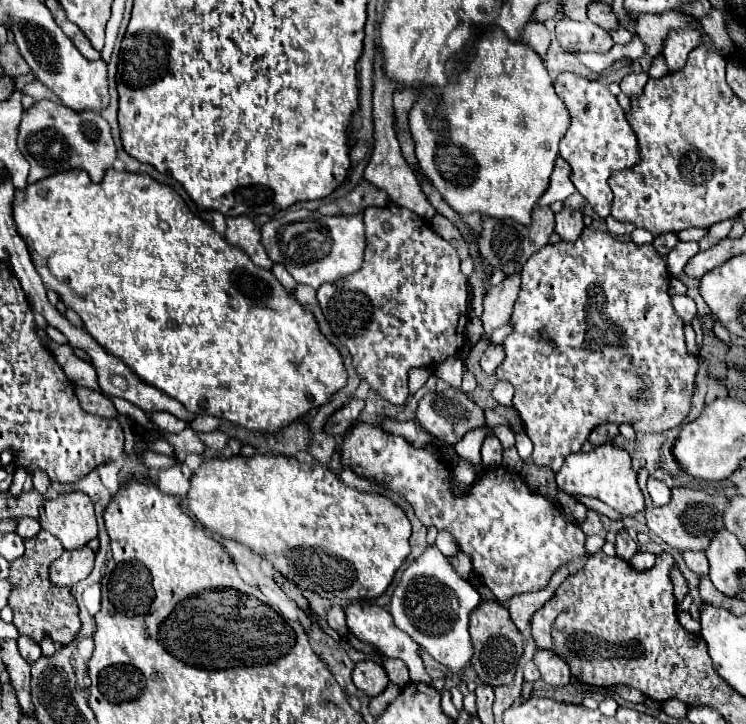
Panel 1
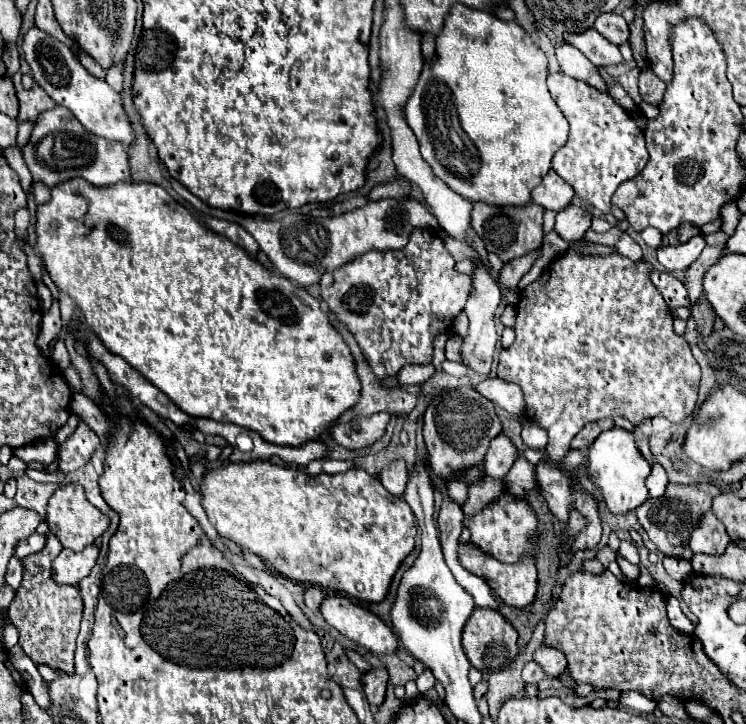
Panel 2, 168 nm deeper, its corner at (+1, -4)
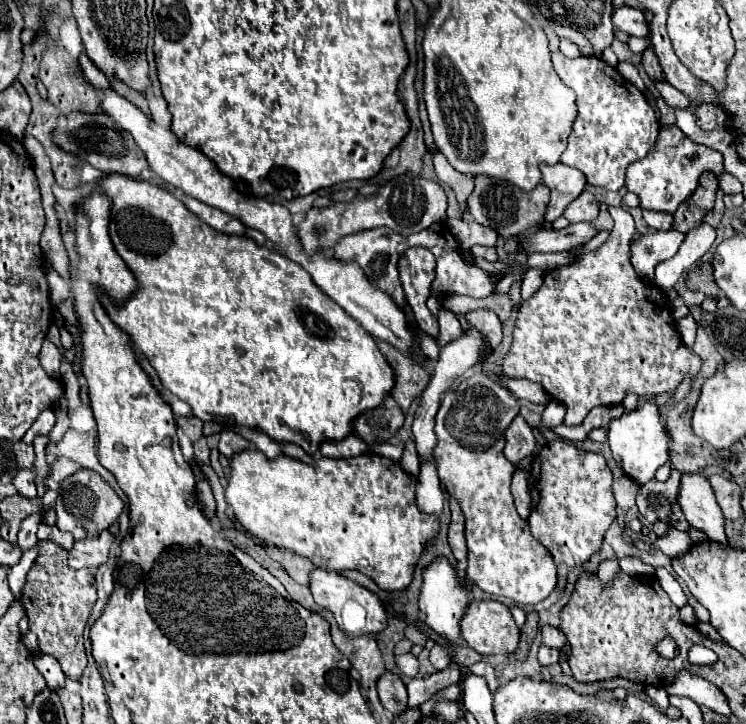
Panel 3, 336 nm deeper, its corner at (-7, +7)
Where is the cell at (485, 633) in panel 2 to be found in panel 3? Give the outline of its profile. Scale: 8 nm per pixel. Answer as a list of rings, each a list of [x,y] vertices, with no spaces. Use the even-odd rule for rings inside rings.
[[[472,601],[460,621],[464,641],[480,655],[512,655],[520,631],[510,609],[498,601]]]

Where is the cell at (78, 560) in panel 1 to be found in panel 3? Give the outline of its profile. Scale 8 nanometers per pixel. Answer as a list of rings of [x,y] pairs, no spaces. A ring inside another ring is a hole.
[[[102,531],[96,539],[80,539],[68,551],[68,565],[72,569],[96,569],[108,559],[110,545],[114,535],[110,531]]]

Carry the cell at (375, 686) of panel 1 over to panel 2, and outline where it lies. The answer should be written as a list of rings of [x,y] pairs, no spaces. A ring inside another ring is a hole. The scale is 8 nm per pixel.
[[[372,668],[362,676],[362,686],[364,694],[370,706],[380,706],[386,696],[386,686],[388,686],[388,670],[386,668]]]

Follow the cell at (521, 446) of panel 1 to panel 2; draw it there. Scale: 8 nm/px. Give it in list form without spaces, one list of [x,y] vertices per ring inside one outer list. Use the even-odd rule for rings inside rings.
[[[526,420],[524,422],[524,428],[522,428],[522,440],[524,440],[524,444],[528,448],[544,450],[546,448],[546,442],[548,442],[548,434],[538,424],[532,424],[530,420]]]

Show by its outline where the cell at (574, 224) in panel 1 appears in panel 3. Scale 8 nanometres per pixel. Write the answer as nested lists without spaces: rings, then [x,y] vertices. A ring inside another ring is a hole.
[[[584,191],[578,199],[574,199],[566,211],[564,211],[564,217],[570,221],[570,219],[582,219],[586,223],[592,223],[596,217],[598,217],[598,201],[596,197],[590,193],[590,191]]]

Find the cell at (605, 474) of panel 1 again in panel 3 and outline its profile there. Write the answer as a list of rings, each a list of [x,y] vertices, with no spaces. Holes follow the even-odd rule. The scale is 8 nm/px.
[[[648,401],[648,405],[644,403],[632,413],[624,413],[620,419],[612,419],[608,427],[608,443],[612,455],[620,461],[624,473],[638,485],[644,485],[654,479],[656,469],[668,461],[668,441],[668,433],[660,423],[660,411],[654,401]]]

